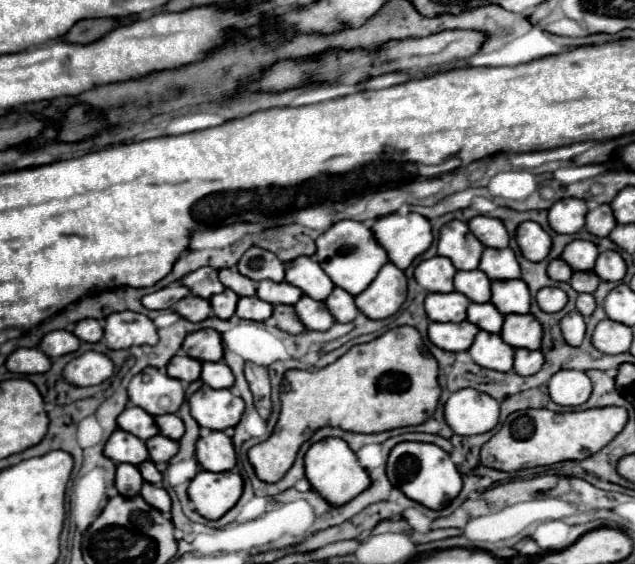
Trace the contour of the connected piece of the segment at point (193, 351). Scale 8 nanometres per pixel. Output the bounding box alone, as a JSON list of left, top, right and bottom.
[183,329,223,361]

